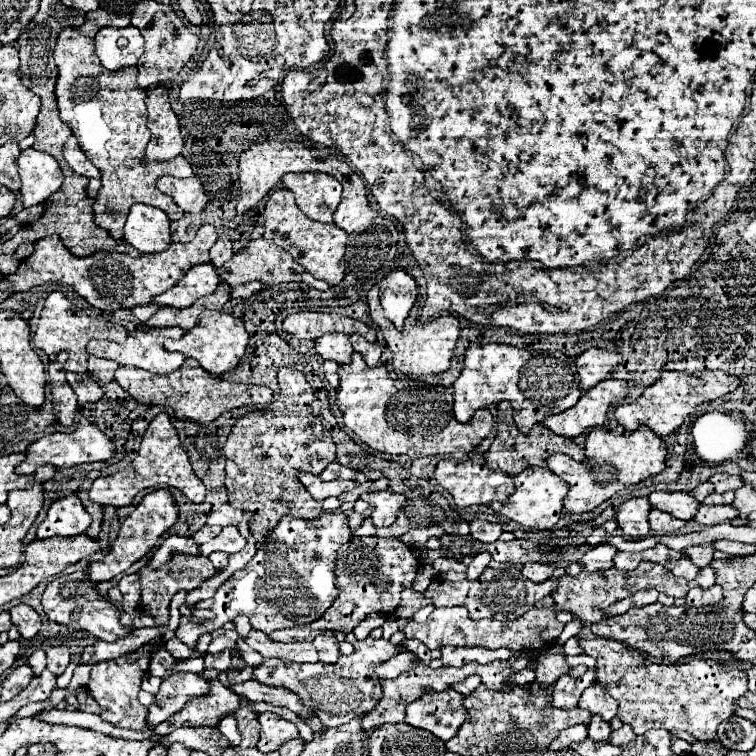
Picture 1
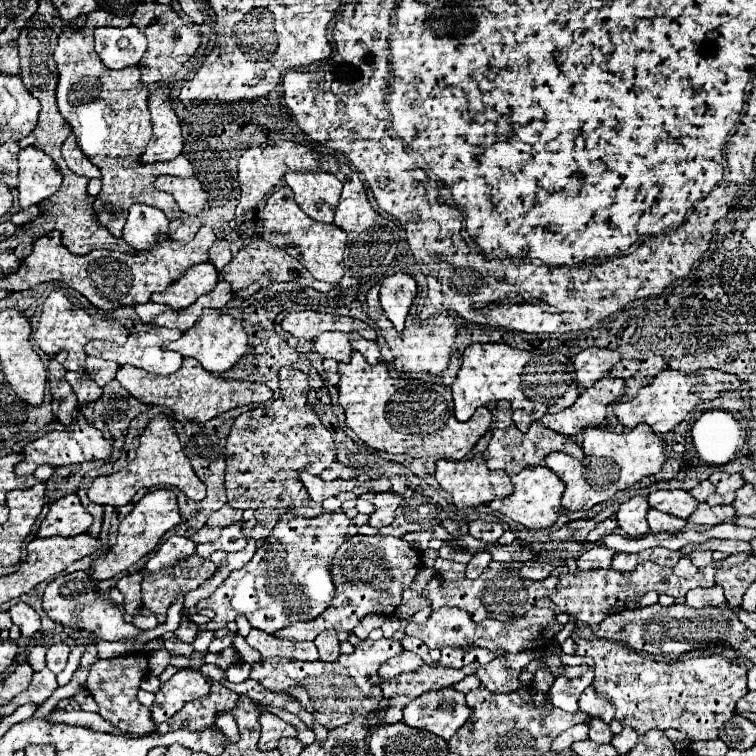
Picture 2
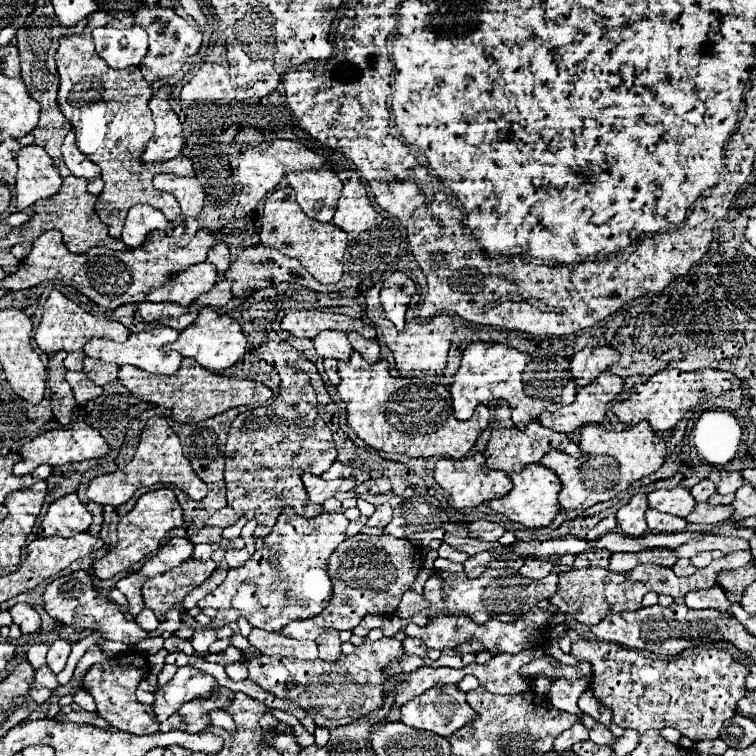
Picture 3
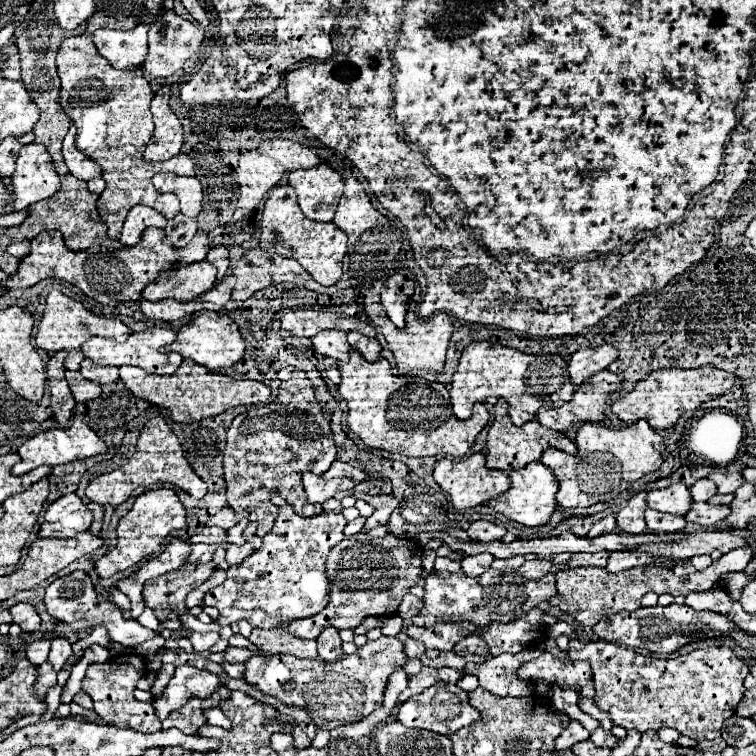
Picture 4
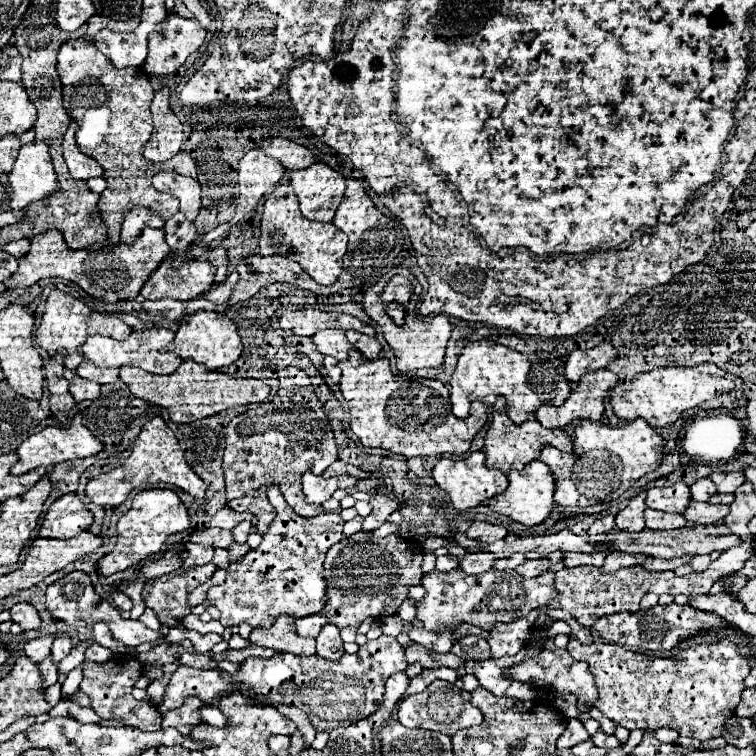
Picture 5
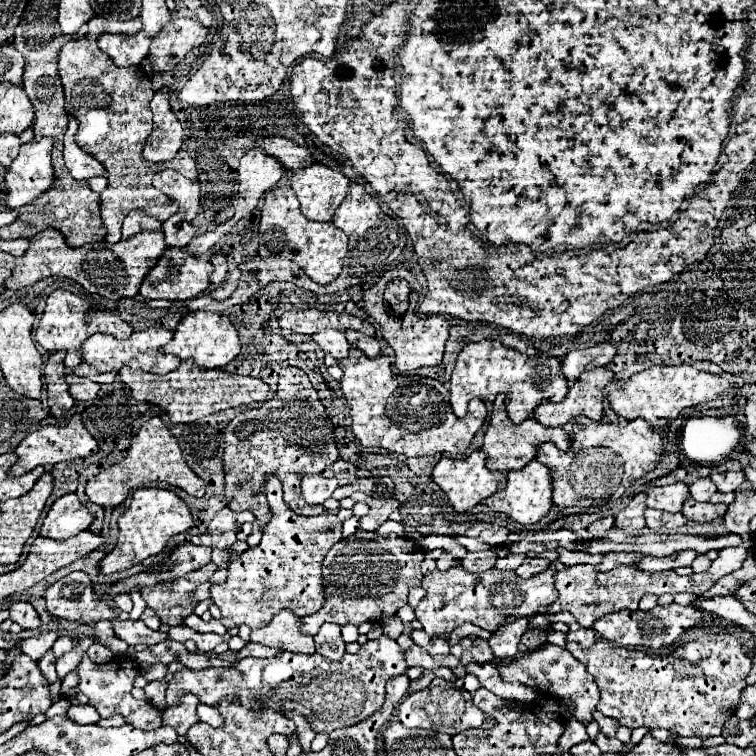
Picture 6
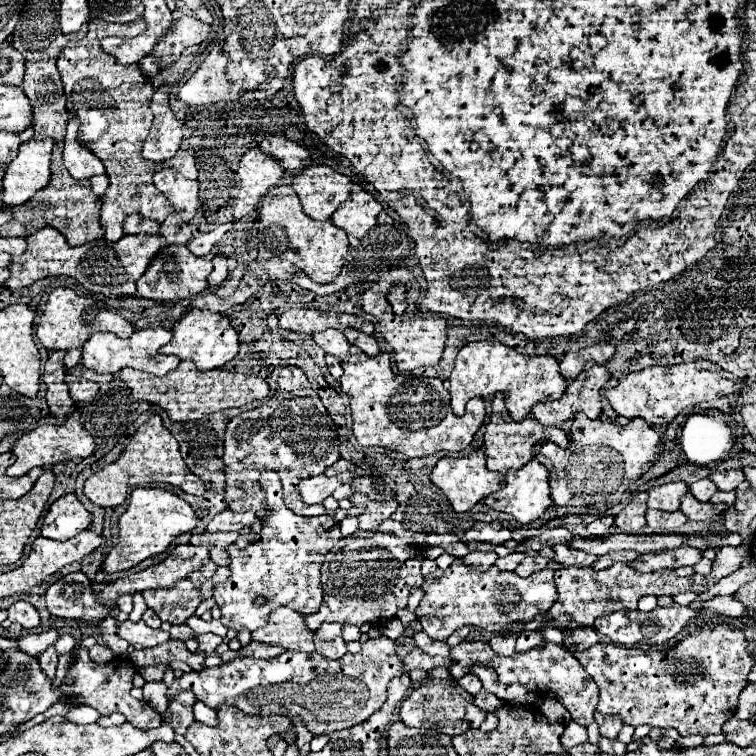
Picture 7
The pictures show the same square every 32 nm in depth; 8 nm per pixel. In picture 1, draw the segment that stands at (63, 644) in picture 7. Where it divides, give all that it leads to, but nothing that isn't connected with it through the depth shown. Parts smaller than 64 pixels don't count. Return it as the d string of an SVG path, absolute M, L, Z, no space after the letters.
M50 646L46 648L46 656L48 656L48 670L54 676L64 674L68 662L70 662L70 652L66 646Z

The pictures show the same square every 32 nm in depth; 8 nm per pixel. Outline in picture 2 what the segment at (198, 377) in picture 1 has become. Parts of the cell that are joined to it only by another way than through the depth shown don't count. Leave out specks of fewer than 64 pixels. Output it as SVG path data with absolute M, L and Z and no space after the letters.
M184 358L180 370L168 376L158 376L144 372L134 366L120 366L116 372L116 380L140 402L166 406L174 412L174 418L180 422L208 422L218 414L232 410L236 406L250 406L250 404L266 404L272 398L272 390L264 384L252 382L234 382L214 376L212 372L200 368L195 358Z

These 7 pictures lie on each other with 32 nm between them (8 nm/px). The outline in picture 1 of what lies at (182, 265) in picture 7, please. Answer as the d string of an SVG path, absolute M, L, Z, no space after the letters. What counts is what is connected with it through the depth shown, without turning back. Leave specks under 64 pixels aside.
M198 264L186 272L186 276L172 286L172 290L156 296L156 304L160 306L174 306L174 308L188 308L200 296L216 292L220 284L218 272L212 264Z

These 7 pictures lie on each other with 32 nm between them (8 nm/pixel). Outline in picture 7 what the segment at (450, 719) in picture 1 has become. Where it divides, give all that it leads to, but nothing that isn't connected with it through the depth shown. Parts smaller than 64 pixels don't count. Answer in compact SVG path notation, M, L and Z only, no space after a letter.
M432 680L432 684L412 690L412 694L400 706L400 720L406 726L438 728L440 732L444 732L448 736L462 734L470 728L480 728L484 718L486 718L486 712L480 710L474 704L472 696L468 692L464 692L460 686L456 686L452 680Z

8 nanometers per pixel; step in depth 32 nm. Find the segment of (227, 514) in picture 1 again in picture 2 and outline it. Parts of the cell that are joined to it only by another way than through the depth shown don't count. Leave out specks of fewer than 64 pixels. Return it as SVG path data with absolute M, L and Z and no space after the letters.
M222 506L218 512L214 512L210 518L208 518L208 524L212 526L230 526L230 524L236 524L238 520L242 520L242 512L240 510L234 510L232 506Z

